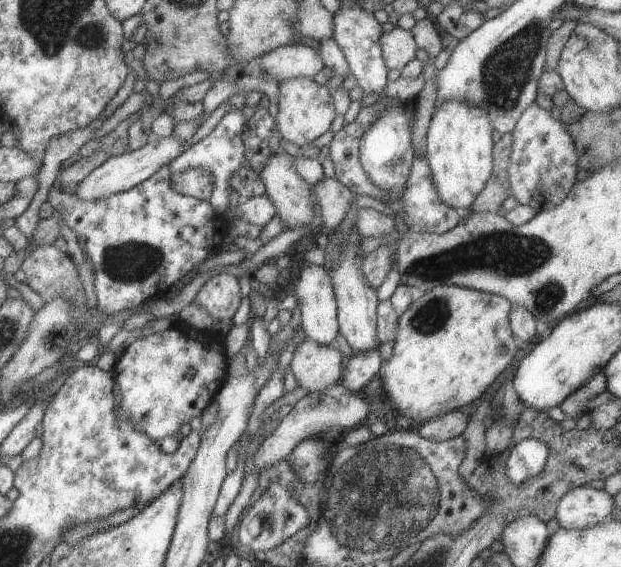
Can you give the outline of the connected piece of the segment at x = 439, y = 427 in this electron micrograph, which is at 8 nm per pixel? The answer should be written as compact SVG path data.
M455 410L434 420L418 423L417 435L432 441L448 440L460 436L467 424L466 415Z

